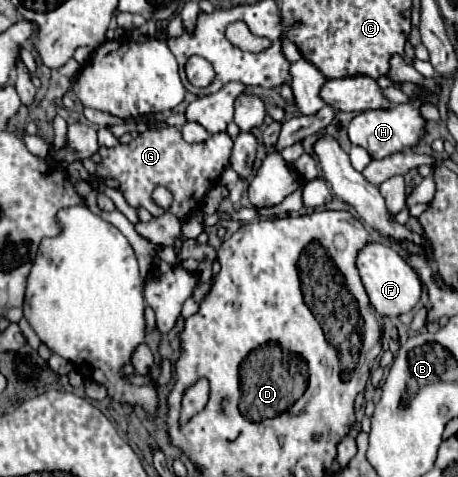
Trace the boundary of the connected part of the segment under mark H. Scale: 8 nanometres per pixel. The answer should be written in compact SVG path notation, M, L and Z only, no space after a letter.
M440 86L436 88L436 92L430 92L428 88L420 88L420 94L412 96L406 104L394 104L394 108L386 108L386 110L380 108L380 110L360 112L352 118L352 122L348 126L348 136L350 136L352 144L358 144L358 146L366 148L374 160L380 160L380 158L386 158L394 152L402 152L406 148L412 148L426 134L426 120L422 118L420 108L424 104L436 106L438 96L440 96Z

